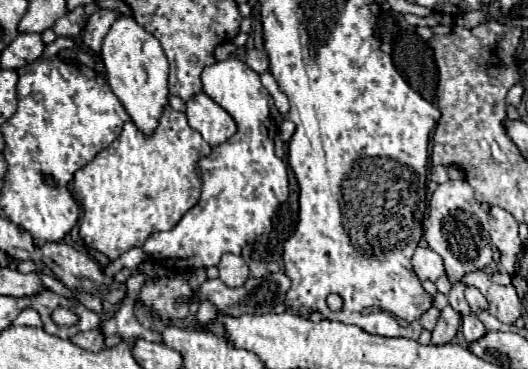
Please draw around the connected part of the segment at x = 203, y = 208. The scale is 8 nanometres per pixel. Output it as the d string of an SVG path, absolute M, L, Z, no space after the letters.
M228 57L226 61L216 61L214 65L208 65L202 71L202 87L208 97L212 97L220 107L224 107L234 117L234 121L238 123L238 133L230 137L226 143L212 147L212 153L206 159L198 161L204 181L200 201L178 221L174 229L152 233L142 247L146 255L150 255L154 261L162 263L166 269L172 271L194 271L198 267L218 265L224 253L240 255L242 247L250 239L270 233L274 209L288 199L288 165L276 157L274 139L268 135L266 121L270 117L270 107L258 73L252 71L244 61Z

